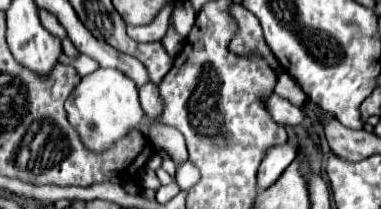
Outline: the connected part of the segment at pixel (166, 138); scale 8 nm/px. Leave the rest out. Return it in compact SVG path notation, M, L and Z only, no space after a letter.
M154 125L154 129L150 129L150 143L158 143L172 157L176 167L188 161L184 137L176 129L170 129L166 125Z

